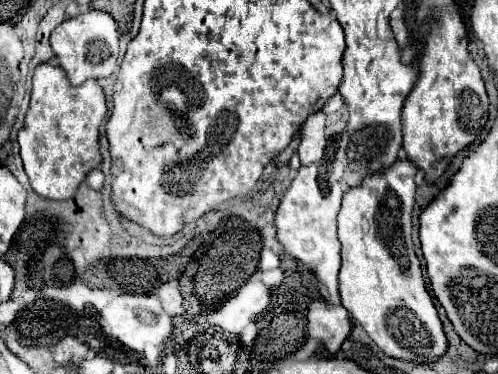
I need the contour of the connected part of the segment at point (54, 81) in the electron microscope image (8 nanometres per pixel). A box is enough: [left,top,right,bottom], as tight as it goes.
[18,63,106,199]

